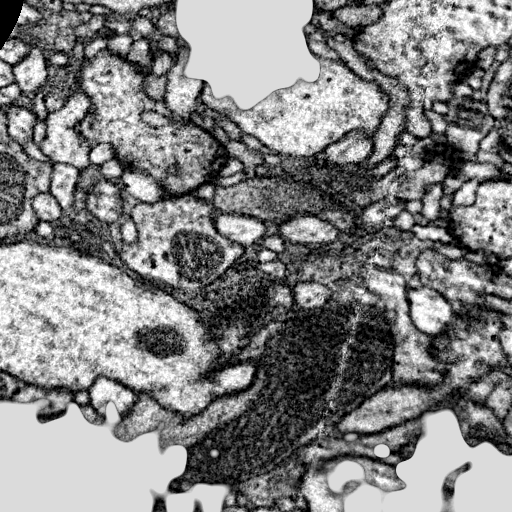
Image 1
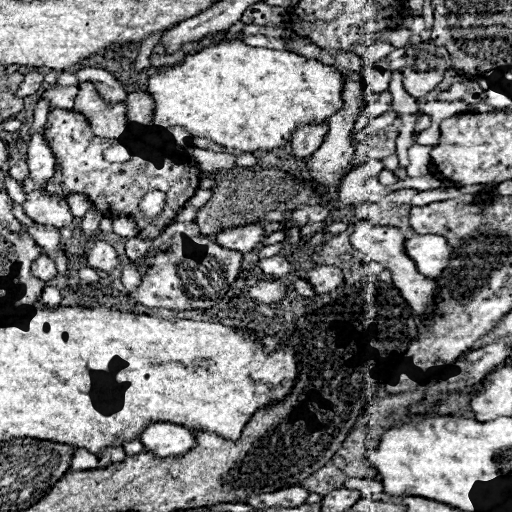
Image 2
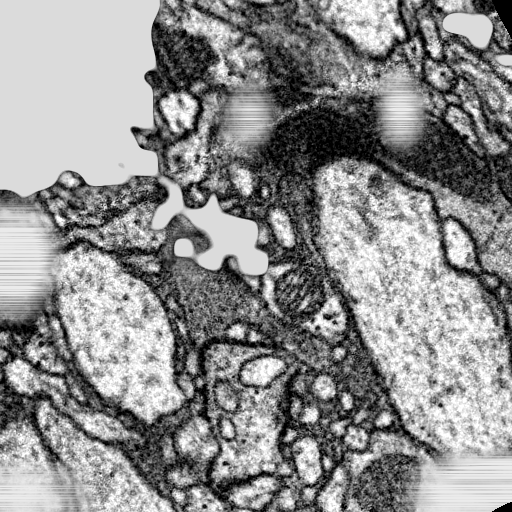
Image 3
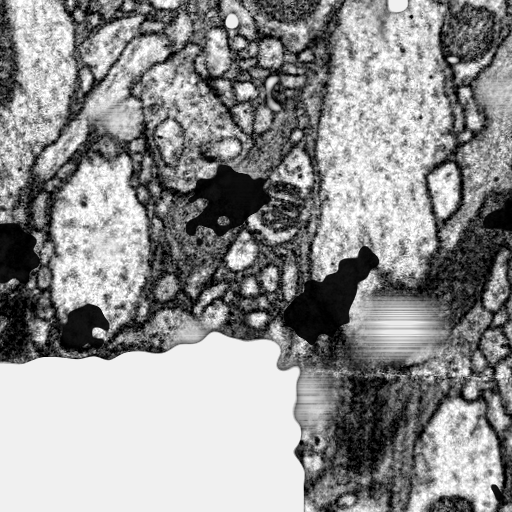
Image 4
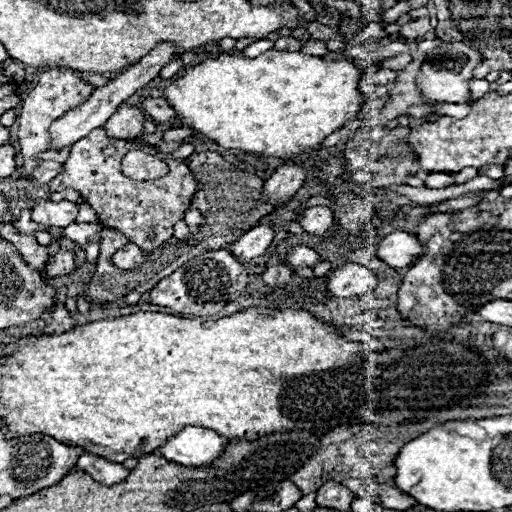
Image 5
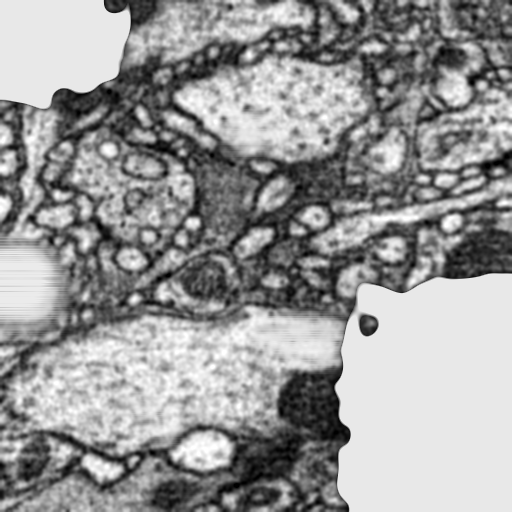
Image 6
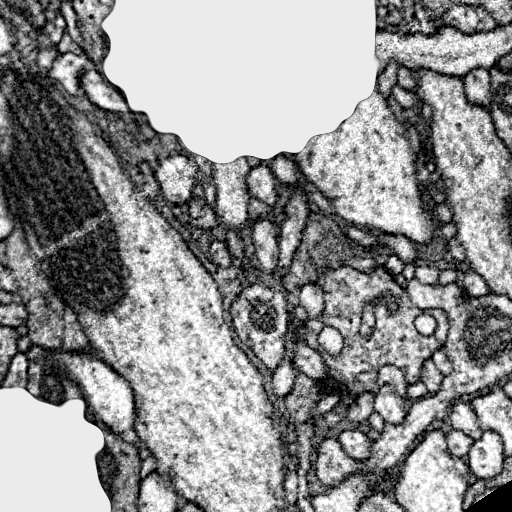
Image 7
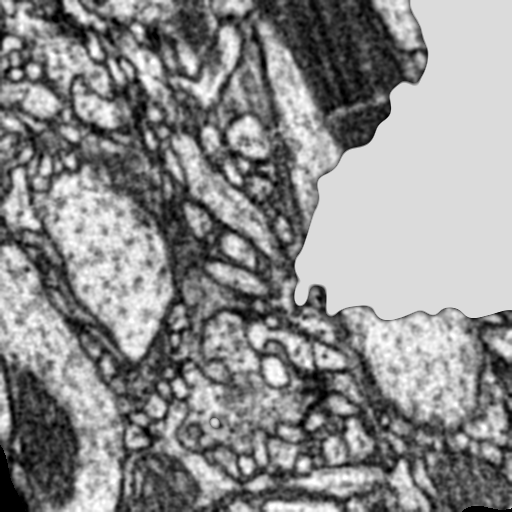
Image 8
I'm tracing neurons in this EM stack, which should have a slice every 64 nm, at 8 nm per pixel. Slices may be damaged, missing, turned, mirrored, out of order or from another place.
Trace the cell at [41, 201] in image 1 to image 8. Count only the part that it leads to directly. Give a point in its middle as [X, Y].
[293, 433]

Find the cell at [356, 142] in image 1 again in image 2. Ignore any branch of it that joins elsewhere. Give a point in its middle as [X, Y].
[304, 142]

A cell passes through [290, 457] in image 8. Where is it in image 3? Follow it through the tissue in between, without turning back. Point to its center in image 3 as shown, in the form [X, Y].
[305, 451]

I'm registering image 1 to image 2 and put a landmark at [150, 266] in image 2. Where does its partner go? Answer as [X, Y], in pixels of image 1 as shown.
[152, 234]

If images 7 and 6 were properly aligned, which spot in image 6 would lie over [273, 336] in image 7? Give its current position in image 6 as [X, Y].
[179, 283]

